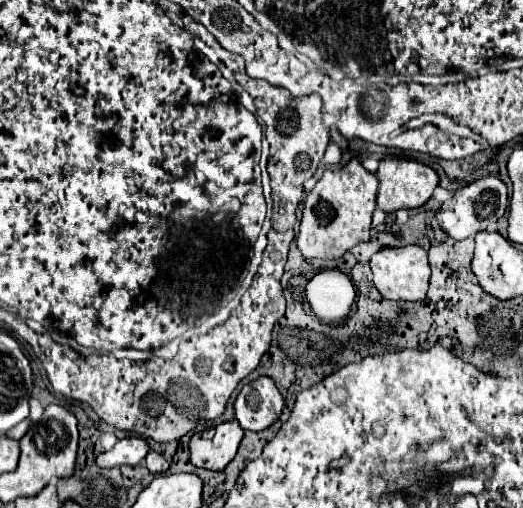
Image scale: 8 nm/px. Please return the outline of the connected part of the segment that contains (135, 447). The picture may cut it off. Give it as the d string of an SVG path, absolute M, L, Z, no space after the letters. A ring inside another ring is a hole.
M125 437L117 441L111 451L105 451L97 457L99 467L121 467L121 465L139 465L149 451L149 445L143 437Z

